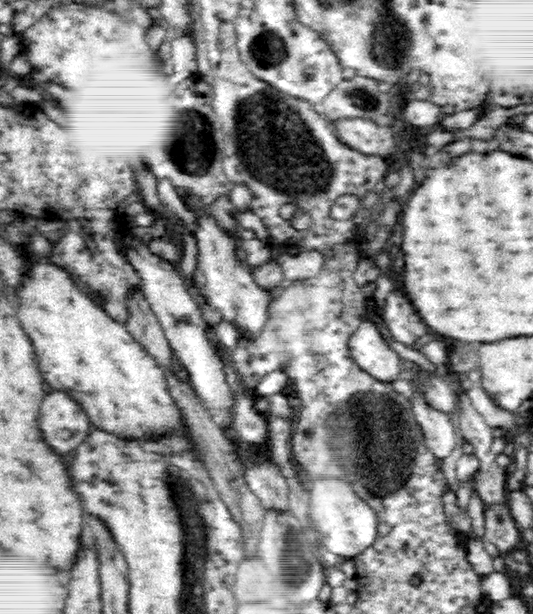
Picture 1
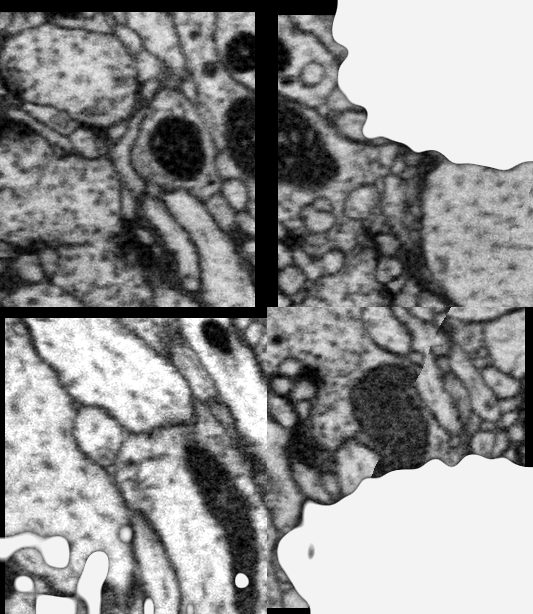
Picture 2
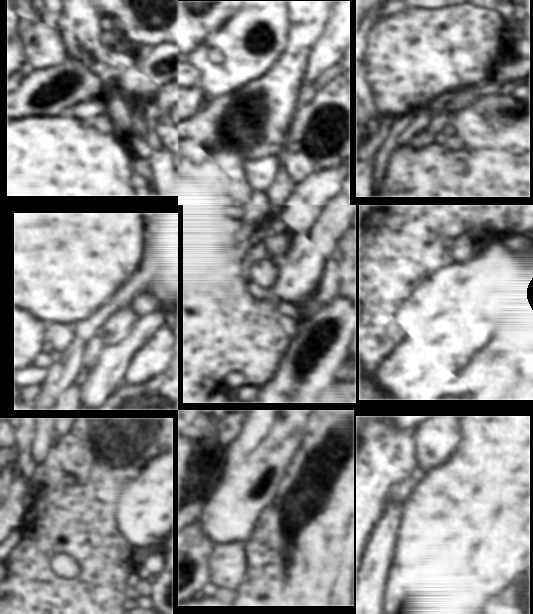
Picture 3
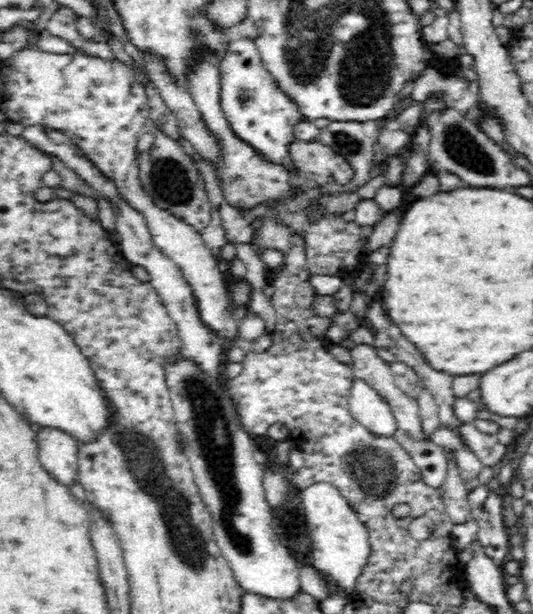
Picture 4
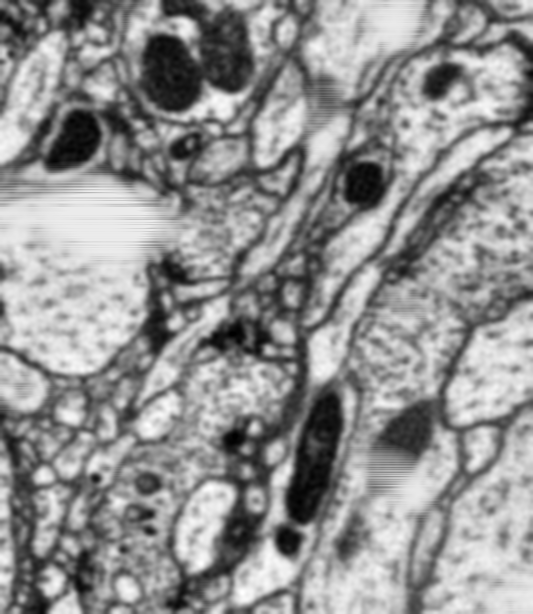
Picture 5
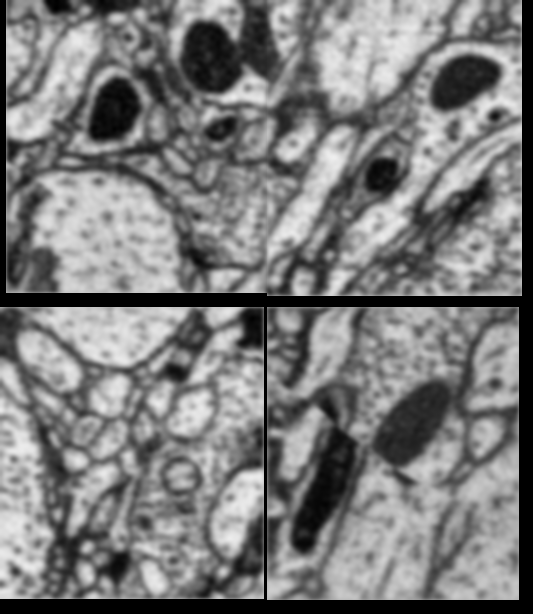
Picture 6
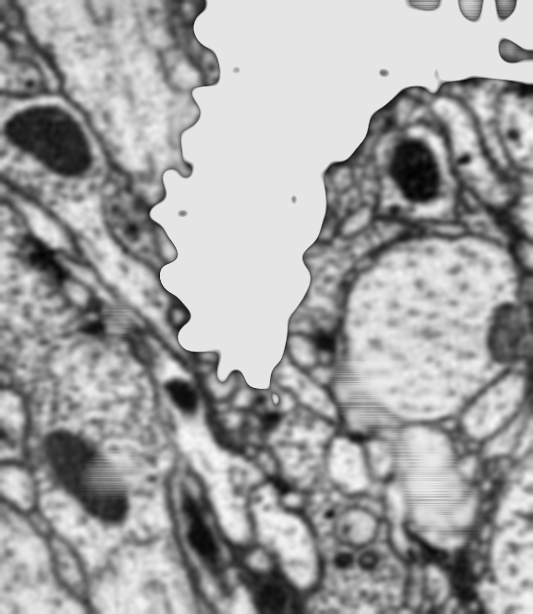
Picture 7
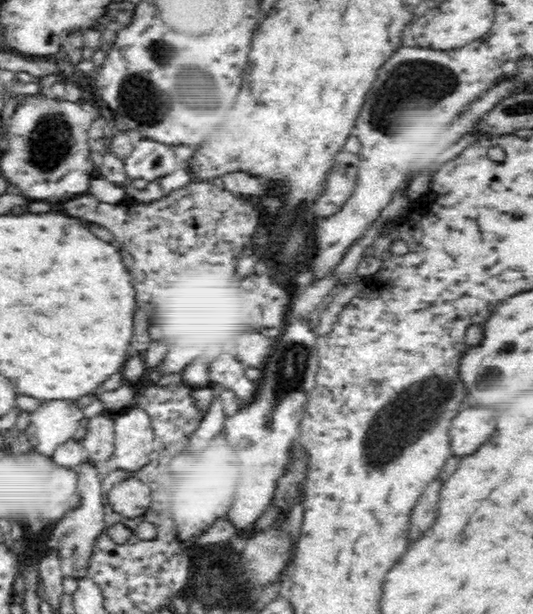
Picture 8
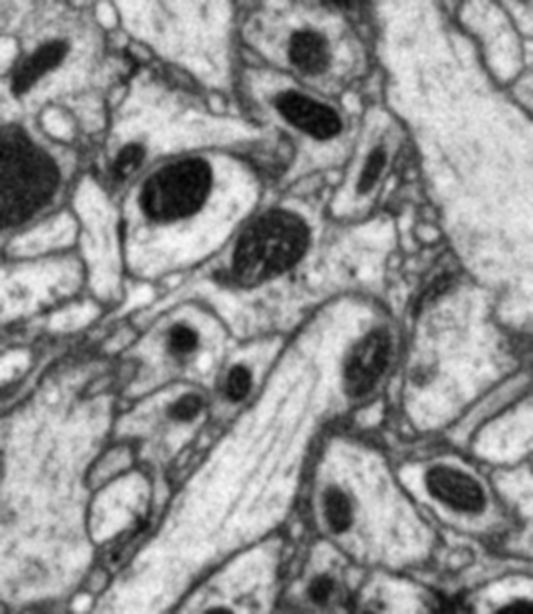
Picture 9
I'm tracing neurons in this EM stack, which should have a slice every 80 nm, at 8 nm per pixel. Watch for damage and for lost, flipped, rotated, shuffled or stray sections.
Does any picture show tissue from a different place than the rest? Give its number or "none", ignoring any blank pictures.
9

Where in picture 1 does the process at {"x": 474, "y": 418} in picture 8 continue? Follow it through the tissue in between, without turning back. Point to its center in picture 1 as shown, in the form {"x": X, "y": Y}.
{"x": 63, "y": 425}

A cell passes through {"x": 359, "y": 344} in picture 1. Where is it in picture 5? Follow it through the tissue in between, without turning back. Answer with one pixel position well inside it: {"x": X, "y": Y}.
{"x": 158, "y": 418}

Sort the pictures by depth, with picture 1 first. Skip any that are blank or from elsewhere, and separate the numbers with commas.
1, 2, 3, 4, 5, 6, 7, 8

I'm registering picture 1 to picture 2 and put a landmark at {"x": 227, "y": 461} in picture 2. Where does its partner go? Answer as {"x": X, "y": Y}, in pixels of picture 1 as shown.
{"x": 187, "y": 456}

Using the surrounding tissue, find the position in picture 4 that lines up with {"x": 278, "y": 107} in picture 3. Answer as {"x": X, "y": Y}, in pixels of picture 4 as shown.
{"x": 223, "y": 161}

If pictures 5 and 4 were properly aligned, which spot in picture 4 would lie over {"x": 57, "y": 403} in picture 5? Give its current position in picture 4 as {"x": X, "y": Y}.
{"x": 475, "y": 403}

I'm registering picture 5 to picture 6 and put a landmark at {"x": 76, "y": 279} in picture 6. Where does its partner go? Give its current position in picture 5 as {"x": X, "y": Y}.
{"x": 27, "y": 292}

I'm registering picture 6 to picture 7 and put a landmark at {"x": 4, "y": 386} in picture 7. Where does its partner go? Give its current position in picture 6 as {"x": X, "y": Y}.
{"x": 505, "y": 328}

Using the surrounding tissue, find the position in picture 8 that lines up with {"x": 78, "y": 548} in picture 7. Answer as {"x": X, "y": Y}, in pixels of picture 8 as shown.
{"x": 406, "y": 501}

